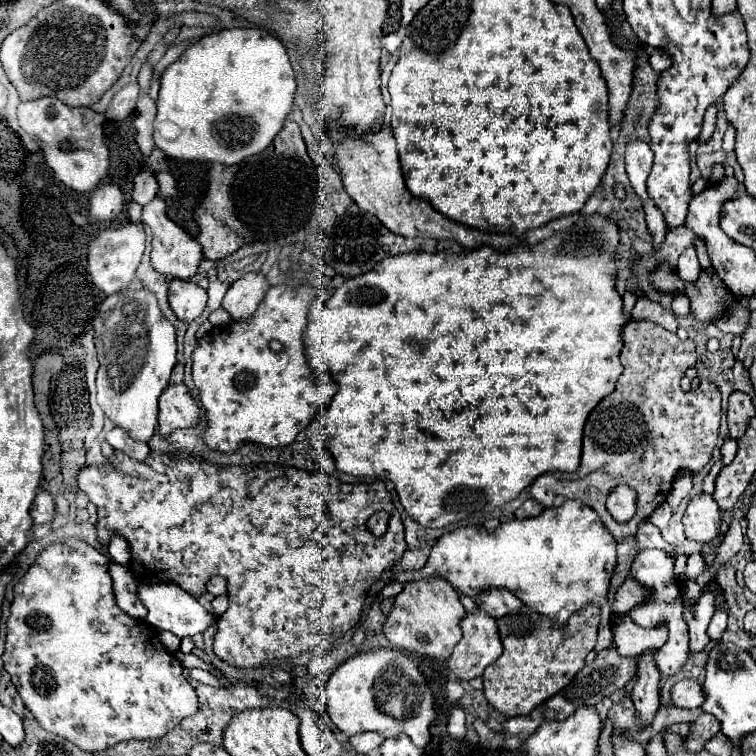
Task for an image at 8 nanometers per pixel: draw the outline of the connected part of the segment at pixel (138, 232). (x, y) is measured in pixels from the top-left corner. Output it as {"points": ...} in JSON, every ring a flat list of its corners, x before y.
{"points":[[127,222,117,227,108,227,87,248,87,270,93,278,93,284,105,294,119,292,127,288,135,276,135,270,145,251,145,231,142,223]]}

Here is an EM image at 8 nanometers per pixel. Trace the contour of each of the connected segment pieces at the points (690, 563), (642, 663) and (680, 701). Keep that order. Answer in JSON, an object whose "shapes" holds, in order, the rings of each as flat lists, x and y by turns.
{"shapes":[[[693,554,693,556,689,556,689,560,687,560,687,578,693,578,693,576,697,576,701,570,703,570,703,556,701,554]],[[649,650,639,656,639,670,637,670,637,682,631,690,631,700,635,704,637,712,637,726,649,726,655,718,655,712,659,710,659,668,653,660,655,650]],[[695,678,681,680,671,688,671,700,679,708,699,708,703,698,703,686]]]}

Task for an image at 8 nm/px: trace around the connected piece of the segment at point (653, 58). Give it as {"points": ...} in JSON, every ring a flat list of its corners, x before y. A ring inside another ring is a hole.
{"points":[[661,48,659,50,653,50,653,54,649,56,649,66,655,70,655,72,663,72,671,66,671,56,667,56,667,52,663,52]]}

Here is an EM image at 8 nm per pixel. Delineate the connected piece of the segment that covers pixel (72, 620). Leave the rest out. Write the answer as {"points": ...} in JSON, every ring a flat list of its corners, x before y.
{"points":[[75,536,61,538,47,548,43,548,35,562,29,566,25,576,15,584,15,600,11,604,11,616,7,620,7,640,5,640,5,652,3,652,3,668,9,672,11,682,15,684,19,696,23,698,23,704,29,708,29,712,35,716,35,720,47,730,57,736,63,736,65,740,73,742,81,750,87,752,101,752,109,746,123,742,123,740,157,740,163,734,167,734,171,728,175,728,183,718,191,716,197,710,197,694,189,680,183,676,181,662,165,650,165,646,159,640,157,630,147,624,147,620,135,620,127,616,117,604,113,594,113,582,109,576,109,558,103,556,99,550,89,546,85,540,79,540]]}

